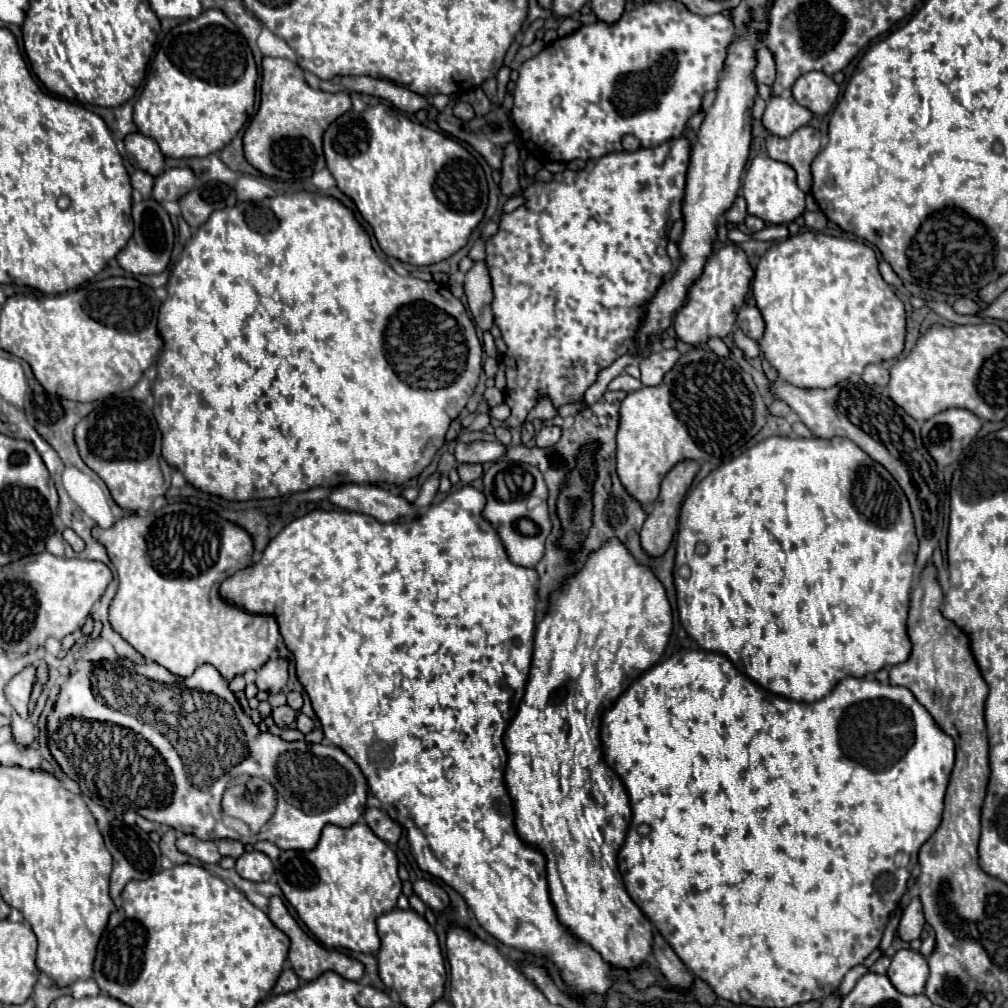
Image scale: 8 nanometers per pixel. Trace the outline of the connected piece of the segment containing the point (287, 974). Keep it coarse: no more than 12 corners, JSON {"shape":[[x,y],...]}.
{"shape":[[285,965],[273,993],[293,991],[299,987],[299,977]]}

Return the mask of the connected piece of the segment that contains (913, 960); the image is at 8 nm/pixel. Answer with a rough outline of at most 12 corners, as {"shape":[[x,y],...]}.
{"shape":[[901,949],[887,977],[903,995],[923,993],[929,965]]}

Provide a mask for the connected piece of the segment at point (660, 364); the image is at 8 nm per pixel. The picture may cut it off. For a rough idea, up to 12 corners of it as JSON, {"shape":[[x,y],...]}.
{"shape":[[663,349],[639,363],[641,383],[659,385],[679,361],[677,349]]}

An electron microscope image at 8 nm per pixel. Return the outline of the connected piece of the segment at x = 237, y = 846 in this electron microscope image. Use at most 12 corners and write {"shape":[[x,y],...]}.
{"shape":[[219,839],[221,855],[237,859],[245,853],[243,845],[233,839]]}

